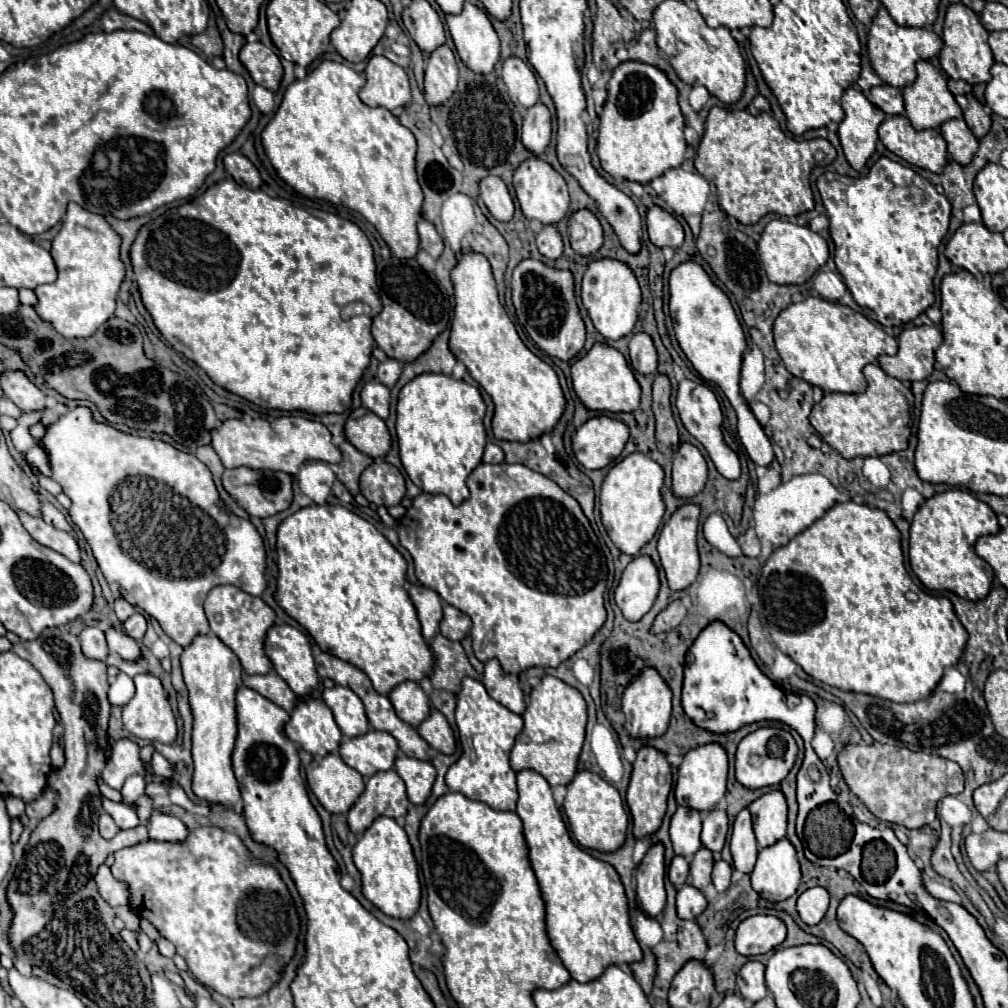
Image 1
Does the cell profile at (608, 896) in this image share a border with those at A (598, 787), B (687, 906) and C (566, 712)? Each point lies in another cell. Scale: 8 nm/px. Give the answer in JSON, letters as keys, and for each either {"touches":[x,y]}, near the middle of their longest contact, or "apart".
{"A":{"touches":[574,839]},"B":"apart","C":{"touches":[539,774]}}

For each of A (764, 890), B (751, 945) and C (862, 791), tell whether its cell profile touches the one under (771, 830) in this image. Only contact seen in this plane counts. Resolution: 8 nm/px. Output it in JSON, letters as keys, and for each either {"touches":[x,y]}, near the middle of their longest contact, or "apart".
{"A":{"touches":[773,843]},"B":"apart","C":"apart"}

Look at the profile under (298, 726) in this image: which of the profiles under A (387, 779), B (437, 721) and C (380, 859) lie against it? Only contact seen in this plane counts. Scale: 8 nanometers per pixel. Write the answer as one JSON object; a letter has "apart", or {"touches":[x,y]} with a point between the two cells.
{"A":"apart","B":"apart","C":"apart"}

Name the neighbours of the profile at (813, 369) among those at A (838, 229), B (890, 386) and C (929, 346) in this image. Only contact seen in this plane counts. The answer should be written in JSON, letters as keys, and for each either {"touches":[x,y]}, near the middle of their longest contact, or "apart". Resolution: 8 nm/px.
{"A":{"touches":[872,320]},"B":{"touches":[855,392]},"C":{"touches":[888,354]}}

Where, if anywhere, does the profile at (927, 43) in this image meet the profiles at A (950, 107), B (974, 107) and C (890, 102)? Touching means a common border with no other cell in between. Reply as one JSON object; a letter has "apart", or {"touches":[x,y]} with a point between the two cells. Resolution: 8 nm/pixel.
{"A":{"touches":[916,72]},"B":"apart","C":{"touches":[893,86]}}

